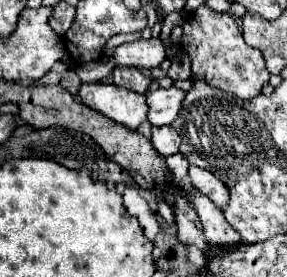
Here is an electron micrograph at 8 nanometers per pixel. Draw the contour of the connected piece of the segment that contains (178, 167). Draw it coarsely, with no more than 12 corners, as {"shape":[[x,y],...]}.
{"shape":[[181,153],[167,159],[175,179],[187,175],[189,163]]}

